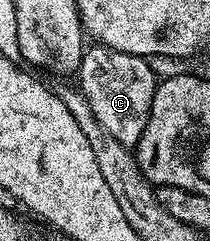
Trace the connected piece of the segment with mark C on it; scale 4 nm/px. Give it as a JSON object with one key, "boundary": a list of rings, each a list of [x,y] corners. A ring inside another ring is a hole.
{"boundary":[[[101,43],[87,48],[83,55],[82,66],[76,74],[77,80],[82,80],[80,91],[92,107],[92,115],[116,139],[116,143],[127,147],[137,146],[144,135],[144,127],[148,123],[148,115],[152,107],[156,76],[149,60],[136,55],[128,55],[124,51],[109,49]]]}

